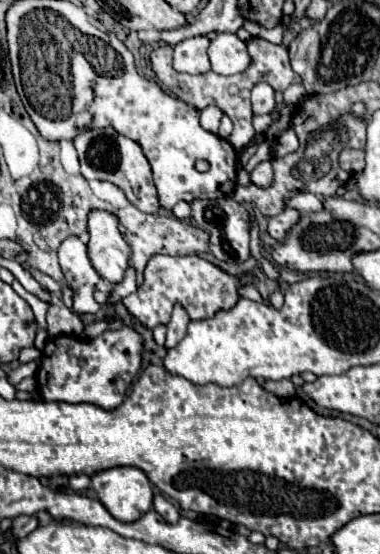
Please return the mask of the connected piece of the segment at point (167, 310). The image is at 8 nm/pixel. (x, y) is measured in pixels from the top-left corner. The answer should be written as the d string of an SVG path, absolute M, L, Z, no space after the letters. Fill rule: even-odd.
M191 254L191 256L153 256L145 268L145 282L135 292L123 298L121 302L127 310L141 320L147 328L167 324L175 302L181 302L189 312L191 320L201 320L213 316L221 308L231 308L239 300L237 286L243 282L235 276L221 272L211 262Z

